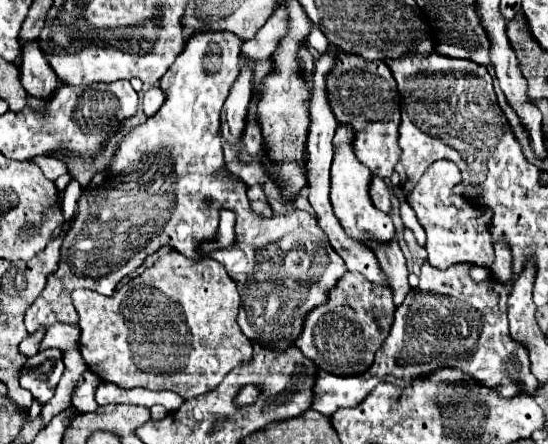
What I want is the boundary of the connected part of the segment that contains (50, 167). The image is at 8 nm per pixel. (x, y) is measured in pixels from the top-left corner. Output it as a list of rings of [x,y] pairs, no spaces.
[[[37,155],[37,157],[31,159],[31,161],[41,167],[43,175],[45,175],[47,179],[57,179],[59,175],[65,175],[65,173],[67,173],[67,165],[61,163],[59,159],[49,157],[49,155]]]

